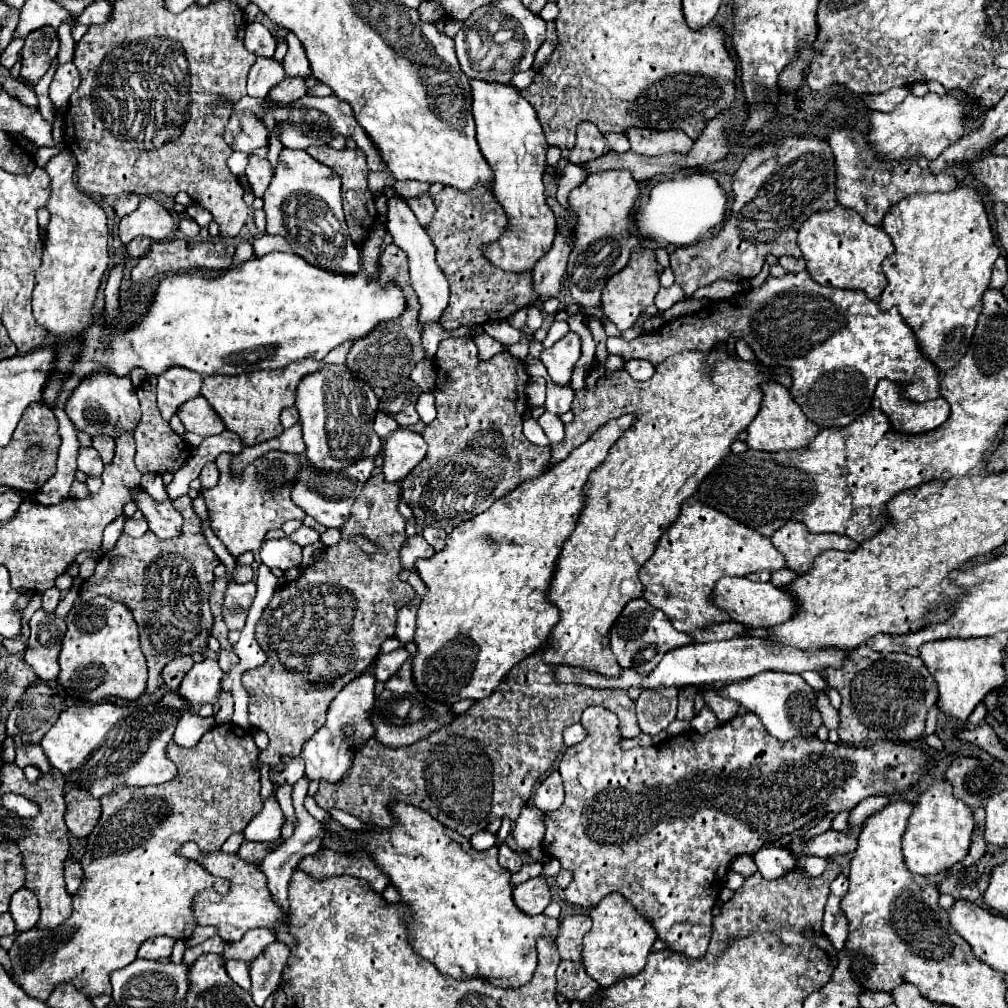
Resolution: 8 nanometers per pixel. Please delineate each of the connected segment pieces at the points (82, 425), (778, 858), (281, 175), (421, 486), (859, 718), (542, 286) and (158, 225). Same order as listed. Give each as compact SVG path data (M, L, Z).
M96 373L86 377L68 399L66 413L74 427L90 437L108 435L116 439L122 433L134 433L136 425L140 423L140 405L130 377L112 377L110 373Z
M762 847L754 853L754 863L764 879L778 879L796 867L796 859L784 847Z
M284 147L278 155L272 183L262 199L268 235L282 235L296 255L304 257L304 261L318 269L342 275L356 275L360 271L360 253L350 241L342 213L340 179L332 169L320 165L306 151Z
M450 337L440 341L434 367L438 379L432 395L438 415L422 431L422 437L428 443L428 453L402 481L402 499L412 509L414 521L420 529L436 527L450 533L460 523L486 511L496 499L508 495L524 481L540 477L548 463L548 447L532 445L520 429L522 413L526 409L526 383L530 379L520 359L502 351L482 363L470 337Z
M862 645L848 653L840 669L824 669L828 685L842 697L838 735L844 743L860 741L918 741L924 739L924 723L928 709L936 703L936 683L920 657L884 655Z
M562 227L556 233L556 241L552 249L536 263L536 269L532 271L532 285L536 291L538 303L544 303L552 297L558 297L562 277L566 273L566 261L568 253L572 251L572 243L568 243L568 229Z
M144 197L138 209L122 217L118 225L118 237L124 245L138 235L148 237L152 241L164 241L174 235L174 231L176 225L172 215L164 207L160 207L152 197Z

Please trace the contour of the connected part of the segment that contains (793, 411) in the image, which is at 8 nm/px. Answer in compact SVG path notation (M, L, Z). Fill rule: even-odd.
M774 381L762 383L760 389L762 389L760 411L754 417L754 421L748 425L748 429L746 429L748 437L744 443L756 451L784 451L784 449L790 451L790 449L800 449L804 445L810 445L814 441L816 433L820 433L820 427L812 425L812 421L808 421L804 417L800 407L792 401L788 389Z

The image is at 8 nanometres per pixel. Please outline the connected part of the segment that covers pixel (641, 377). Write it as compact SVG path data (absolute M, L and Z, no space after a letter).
M632 359L624 367L636 381L648 381L654 375L654 365L644 359Z

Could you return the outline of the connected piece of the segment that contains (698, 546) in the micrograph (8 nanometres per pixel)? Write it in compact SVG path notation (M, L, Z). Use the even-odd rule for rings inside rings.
M690 497L682 503L678 519L660 537L654 555L640 567L638 575L644 585L642 597L656 609L662 609L674 629L686 633L728 621L728 615L710 601L712 587L718 579L726 575L744 577L754 571L774 571L782 567L786 567L786 561L782 553L772 547L770 539Z

